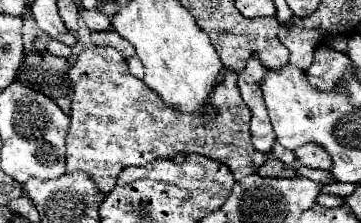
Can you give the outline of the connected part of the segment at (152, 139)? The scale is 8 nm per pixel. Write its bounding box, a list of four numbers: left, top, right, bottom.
[66,48,268,194]

